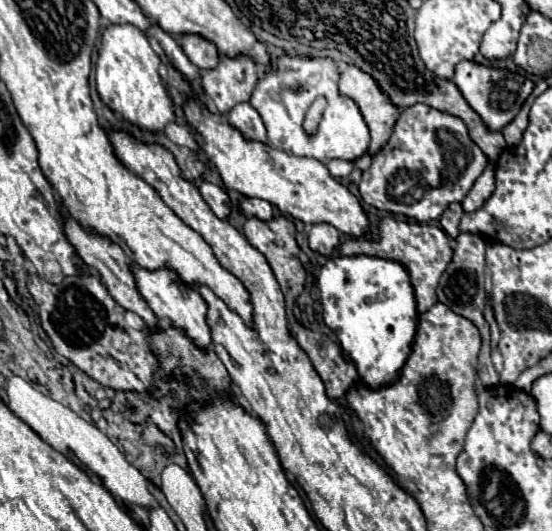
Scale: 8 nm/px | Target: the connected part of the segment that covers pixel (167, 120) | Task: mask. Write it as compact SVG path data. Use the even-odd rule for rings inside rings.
M111 24L103 32L97 60L97 92L101 100L123 116L125 122L149 130L163 132L175 122L175 104L159 74L161 58L149 44L149 38L133 24Z

